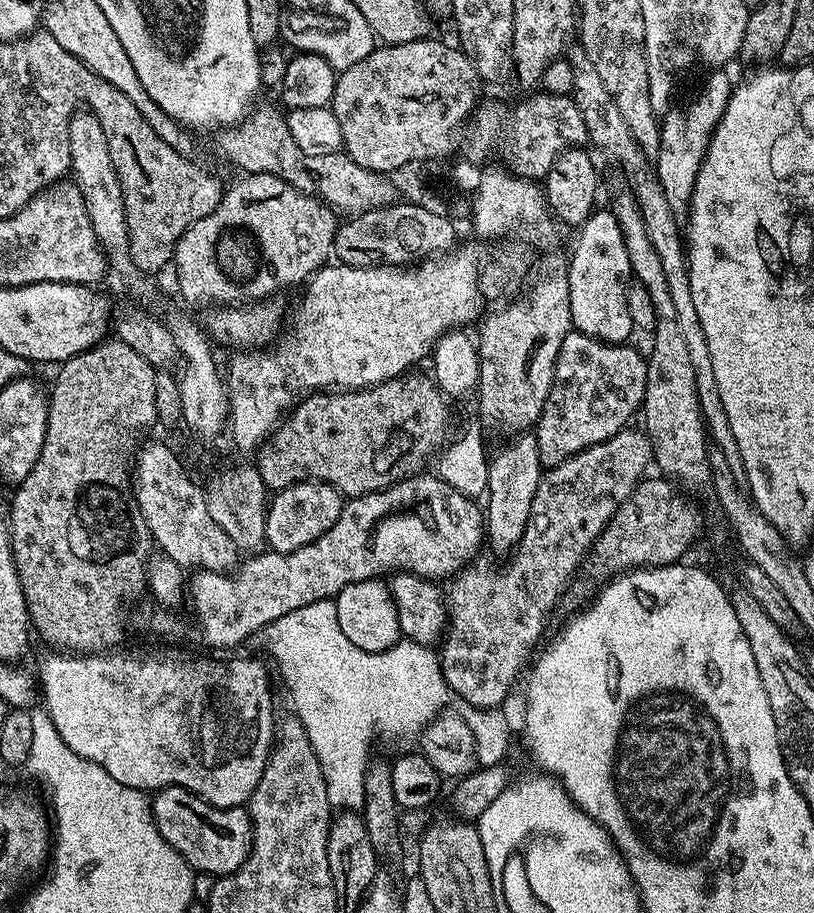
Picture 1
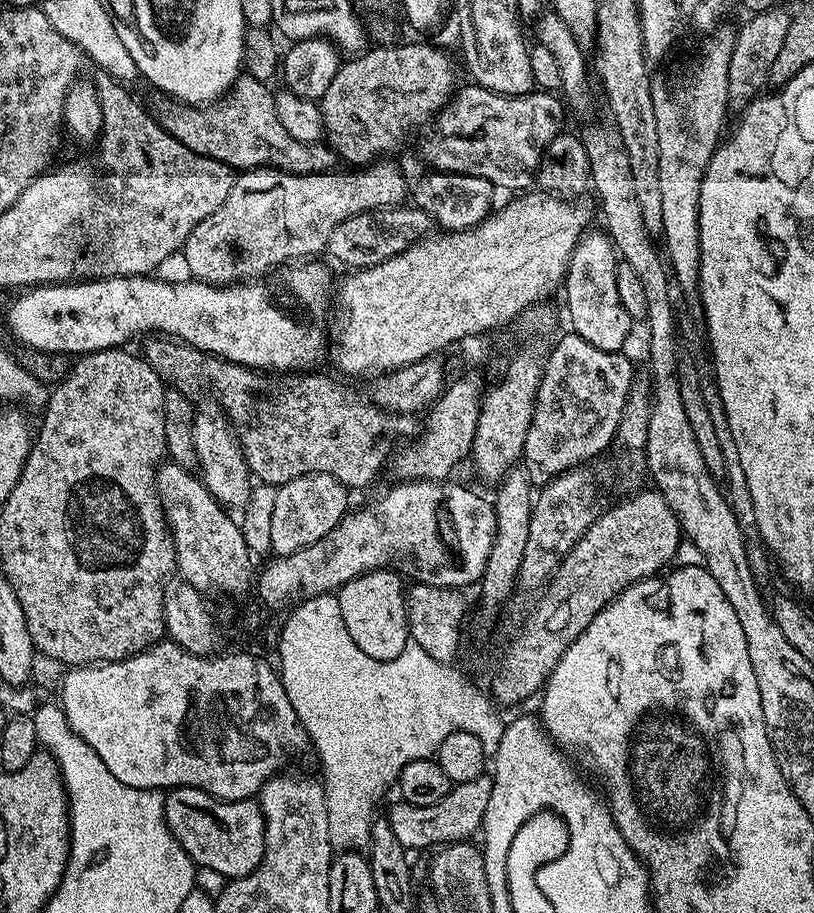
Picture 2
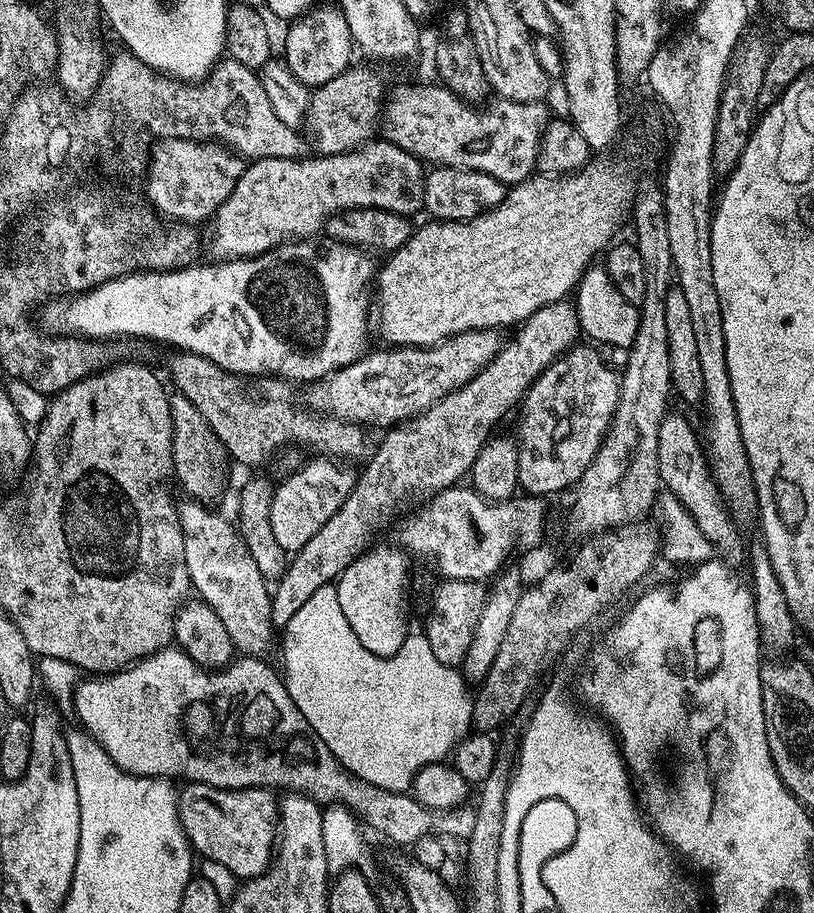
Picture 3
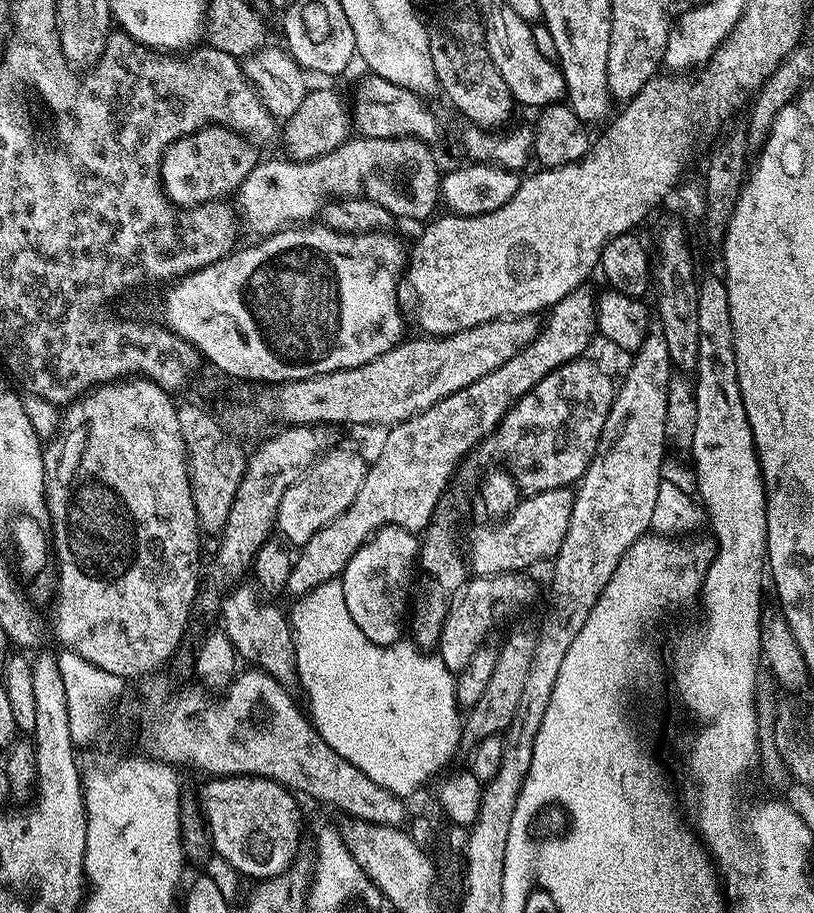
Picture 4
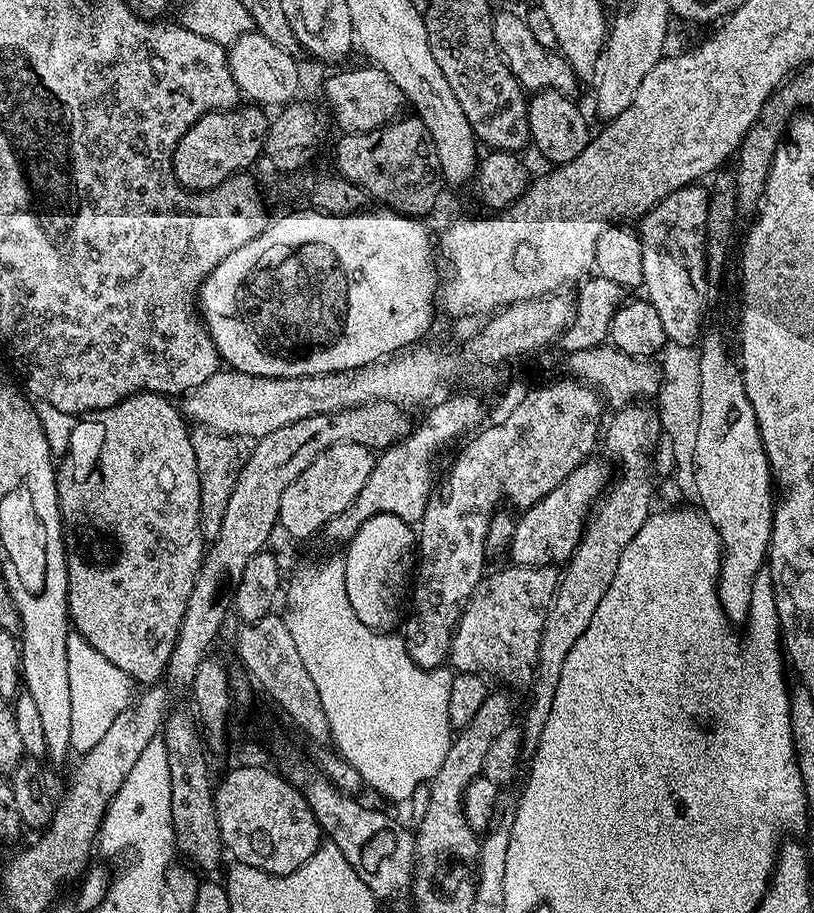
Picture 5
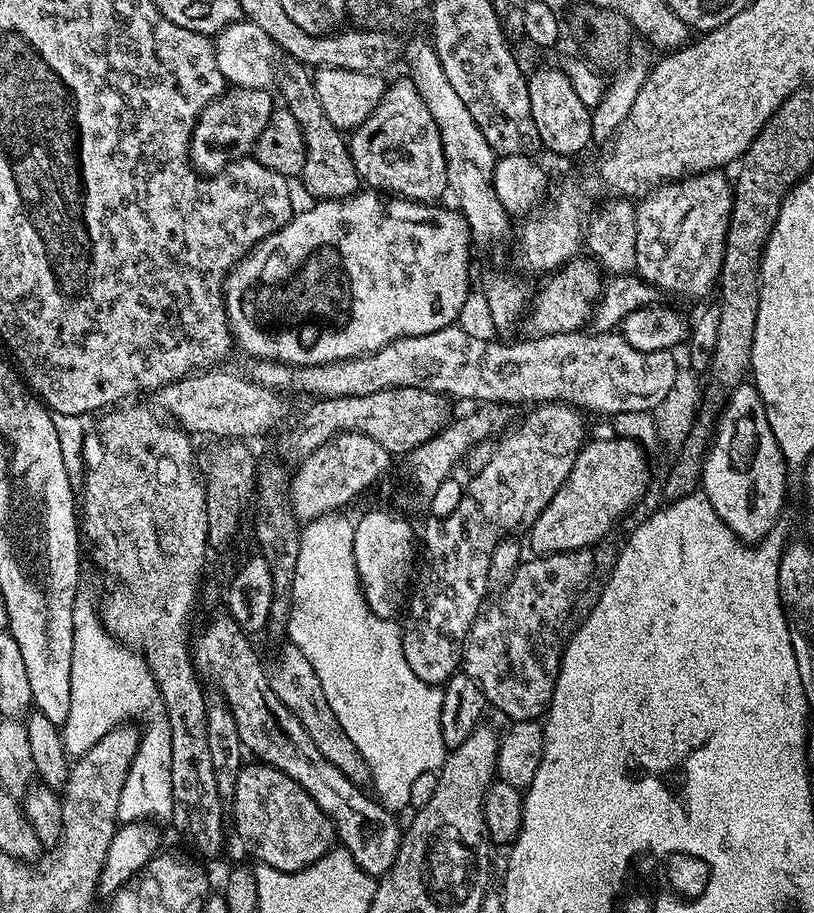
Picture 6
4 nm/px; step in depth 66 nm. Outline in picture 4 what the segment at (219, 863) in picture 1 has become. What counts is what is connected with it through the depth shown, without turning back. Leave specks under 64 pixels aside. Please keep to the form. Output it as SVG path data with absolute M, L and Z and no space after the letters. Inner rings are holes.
M222 776L208 778L198 791L200 811L208 823L208 833L212 839L212 851L221 856L230 867L244 876L253 876L253 881L268 880L288 871L297 859L300 848L300 831L304 824L300 821L300 804L289 789L283 788L276 780L261 776Z

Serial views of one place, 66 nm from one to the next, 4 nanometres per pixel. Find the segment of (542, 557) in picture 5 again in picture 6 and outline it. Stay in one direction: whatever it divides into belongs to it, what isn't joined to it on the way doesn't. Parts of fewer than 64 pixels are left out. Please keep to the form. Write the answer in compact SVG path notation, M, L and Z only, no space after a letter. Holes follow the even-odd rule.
M589 439L584 447L580 449L580 453L576 455L576 460L572 464L570 474L566 478L566 482L562 482L562 486L558 490L558 494L554 494L554 498L550 498L550 502L546 506L546 510L542 510L542 514L537 518L530 531L527 533L528 540L532 543L532 552L542 556L553 556L559 552L579 552L581 550L591 549L591 544L596 544L640 499L644 496L644 491L648 488L648 460L644 457L644 452L632 440L592 440Z

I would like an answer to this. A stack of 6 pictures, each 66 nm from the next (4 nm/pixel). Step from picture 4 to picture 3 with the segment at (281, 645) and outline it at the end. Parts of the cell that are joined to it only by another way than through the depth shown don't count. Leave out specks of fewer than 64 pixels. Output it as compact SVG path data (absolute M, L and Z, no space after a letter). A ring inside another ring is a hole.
M192 498L185 499L184 504L179 505L180 525L184 534L184 549L186 550L186 570L192 579L192 586L195 595L201 600L205 600L222 618L226 626L226 631L230 633L230 642L234 642L237 653L246 656L267 657L268 651L272 648L272 639L277 639L278 629L271 622L272 595L269 581L265 579L262 570L258 568L258 562L254 562L250 550L244 544L240 536L237 525L227 520L224 516L219 516L209 505L197 503Z

